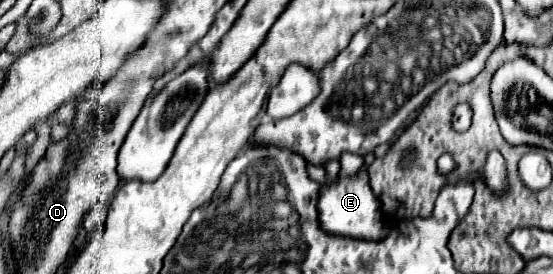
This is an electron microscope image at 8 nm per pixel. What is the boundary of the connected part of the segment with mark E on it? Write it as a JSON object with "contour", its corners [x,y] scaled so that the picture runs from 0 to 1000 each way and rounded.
{"contour":[[[620,555],[613,577],[615,606],[615,657],[597,664],[593,679],[582,679],[579,693],[579,730],[575,730],[575,774],[579,774],[579,810],[582,832],[597,854],[618,854],[618,861],[637,861],[637,869],[655,869],[655,876],[691,876],[702,861],[705,832],[691,810],[691,774],[687,774],[687,730],[676,715],[669,672],[662,657],[655,657],[655,569],[647,562]]]}

